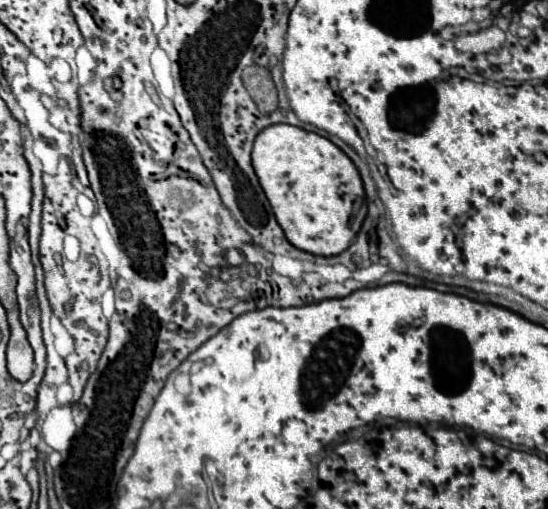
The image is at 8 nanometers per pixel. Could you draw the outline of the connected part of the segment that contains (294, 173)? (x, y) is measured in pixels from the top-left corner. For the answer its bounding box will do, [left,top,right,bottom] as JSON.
[253,124,365,256]

